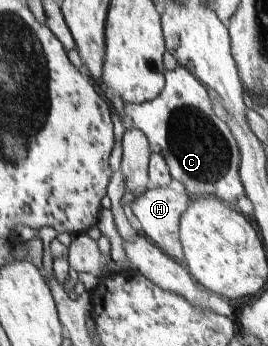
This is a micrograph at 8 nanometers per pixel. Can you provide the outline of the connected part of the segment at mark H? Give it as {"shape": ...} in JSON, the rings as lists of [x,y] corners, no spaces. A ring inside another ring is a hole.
{"shape":[[[172,179],[167,186],[147,188],[142,195],[135,197],[131,204],[132,211],[137,220],[141,222],[141,234],[144,234],[150,241],[153,241],[169,256],[182,263],[184,254],[178,233],[178,224],[180,216],[187,208],[188,202],[191,199],[183,184],[178,180]]]}

